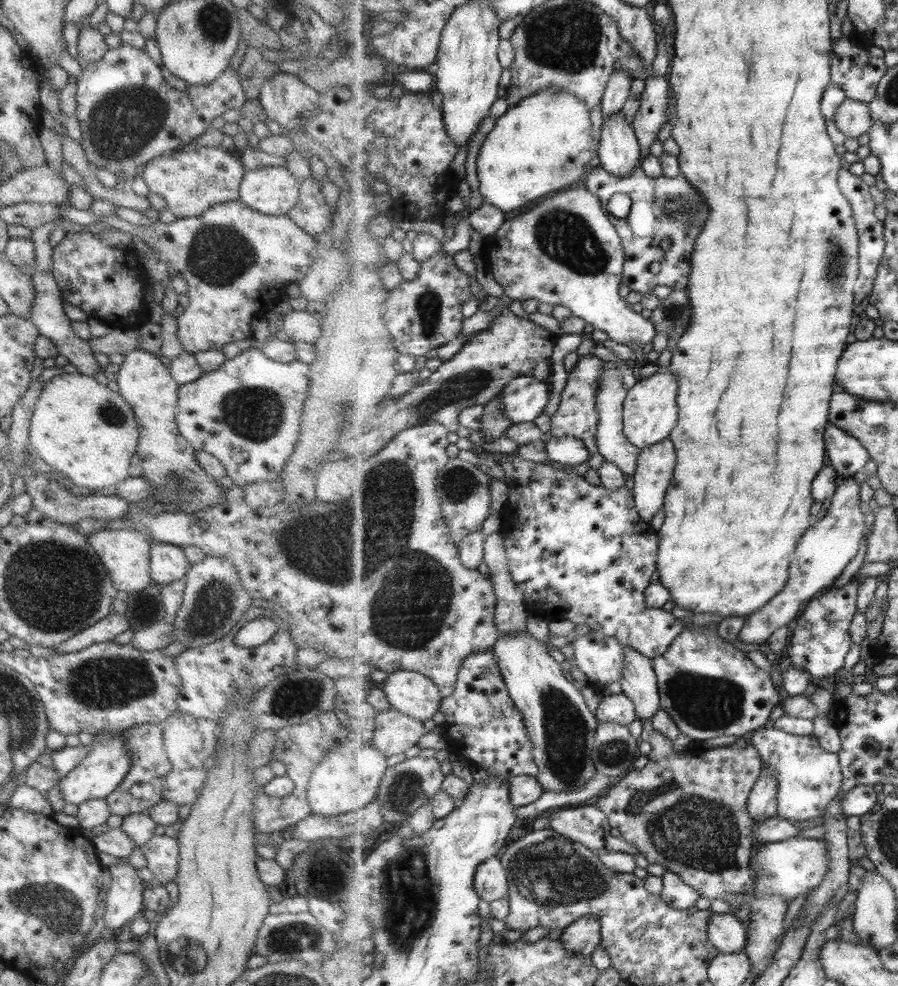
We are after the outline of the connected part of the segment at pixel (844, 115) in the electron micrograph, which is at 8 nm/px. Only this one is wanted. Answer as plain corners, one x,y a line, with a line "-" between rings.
848,99
837,112
838,115
835,117
837,127
848,138
860,138
864,134
870,134
875,126
870,103

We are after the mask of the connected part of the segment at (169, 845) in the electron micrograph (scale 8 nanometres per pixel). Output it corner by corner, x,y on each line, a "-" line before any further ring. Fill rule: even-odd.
152,838
142,845
142,852
146,854
146,867
154,876
155,882
166,885
176,880
180,862
180,851
177,839

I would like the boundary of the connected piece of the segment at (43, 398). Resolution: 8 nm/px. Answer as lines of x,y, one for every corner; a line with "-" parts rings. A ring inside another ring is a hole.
63,373
42,387
32,413
30,447
40,452
64,482
104,491
130,477
130,459
138,448
139,429
132,405
120,393
101,385
94,376

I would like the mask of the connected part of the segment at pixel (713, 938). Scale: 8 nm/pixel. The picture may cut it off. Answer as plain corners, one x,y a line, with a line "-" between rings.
734,912
714,913
710,921
709,941
722,954
737,954
749,945
749,928

